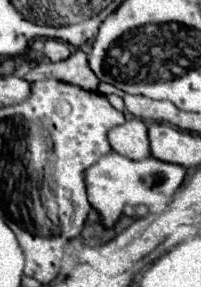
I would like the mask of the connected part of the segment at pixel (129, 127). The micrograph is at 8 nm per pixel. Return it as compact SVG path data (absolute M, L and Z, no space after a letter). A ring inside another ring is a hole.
M130 118L124 124L114 126L108 132L108 142L114 152L118 152L130 160L142 160L142 158L150 156L146 124L138 118Z

